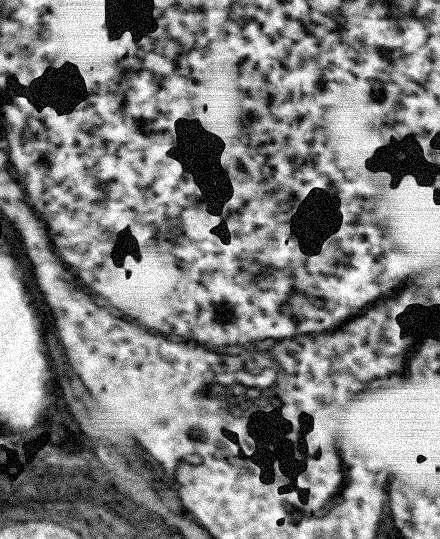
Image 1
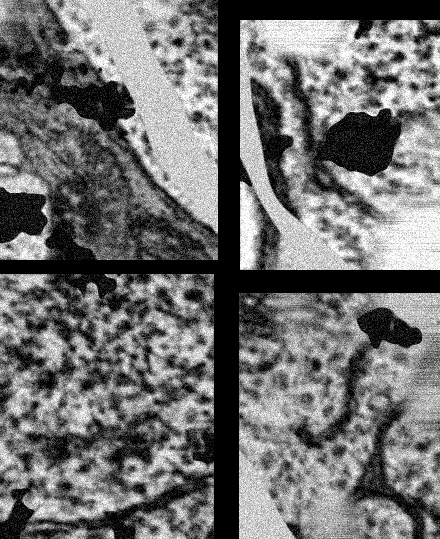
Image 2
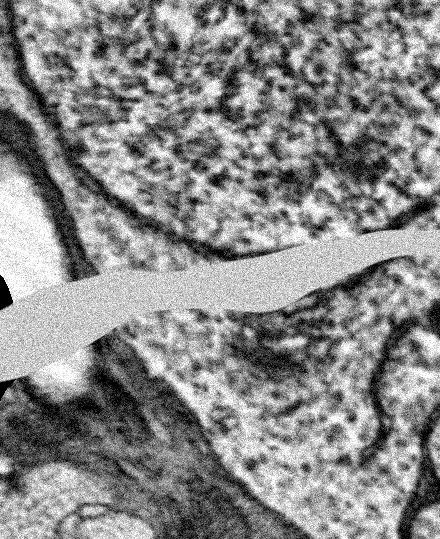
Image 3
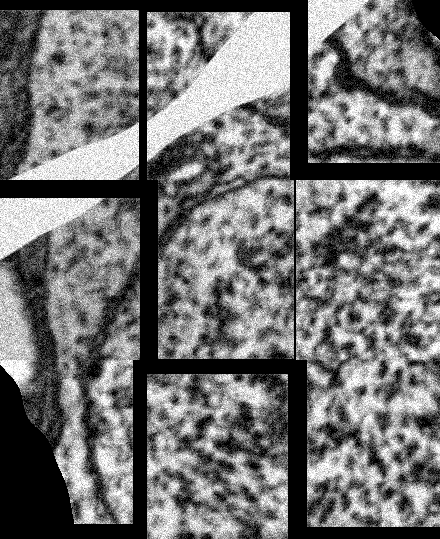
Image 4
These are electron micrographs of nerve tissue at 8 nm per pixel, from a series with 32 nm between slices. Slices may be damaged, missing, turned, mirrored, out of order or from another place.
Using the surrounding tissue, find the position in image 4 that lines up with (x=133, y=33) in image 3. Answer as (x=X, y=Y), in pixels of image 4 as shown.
(x=223, y=491)

